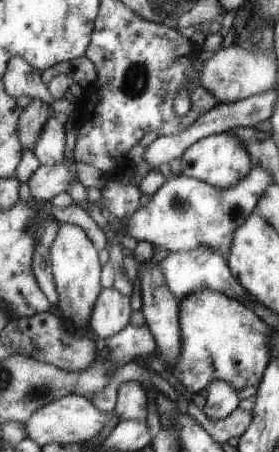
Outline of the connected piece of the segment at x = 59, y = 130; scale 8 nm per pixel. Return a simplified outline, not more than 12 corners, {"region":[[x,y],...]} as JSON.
{"region":[[52,113],[34,149],[45,166],[64,161],[65,118]]}

